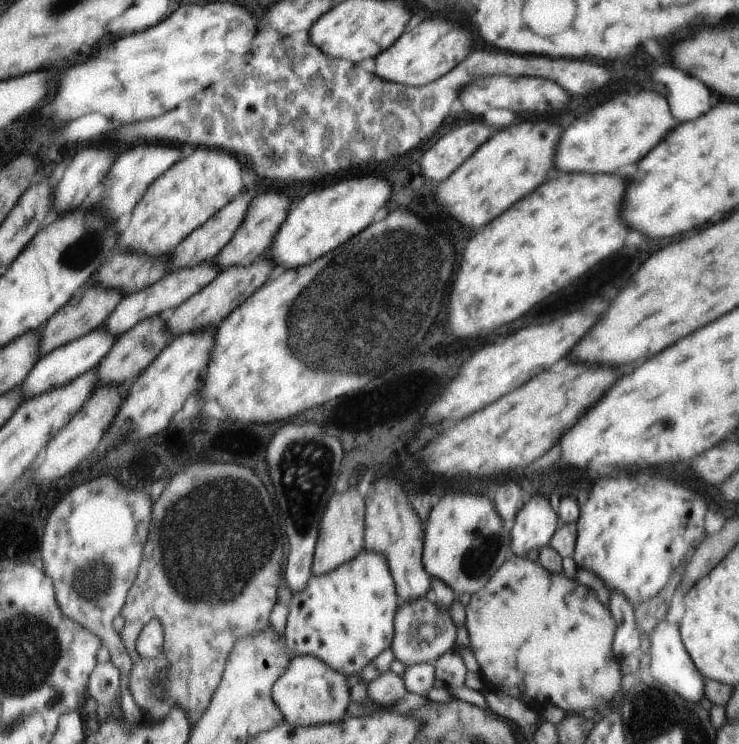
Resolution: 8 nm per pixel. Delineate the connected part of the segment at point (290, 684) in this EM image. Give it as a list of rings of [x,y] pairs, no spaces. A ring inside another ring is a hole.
[[[314,655],[291,657],[286,672],[274,683],[272,694],[285,722],[295,727],[340,723],[348,718],[347,708],[351,701],[348,677]]]

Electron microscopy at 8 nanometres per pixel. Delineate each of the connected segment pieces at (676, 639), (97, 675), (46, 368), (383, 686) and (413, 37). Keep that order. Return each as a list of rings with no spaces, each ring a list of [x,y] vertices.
[[[665,618],[660,619],[651,630],[649,641],[651,642],[649,648],[651,665],[649,668],[655,682],[669,686],[673,691],[680,694],[682,698],[692,700],[692,702],[698,702],[700,698],[704,697],[704,676],[697,669],[688,651],[685,649],[679,625],[670,623]]]
[[[109,660],[98,663],[88,679],[88,692],[97,704],[108,706],[118,695],[121,684],[121,670]]]
[[[99,326],[98,330],[92,330],[92,334],[82,336],[78,340],[67,342],[65,345],[50,351],[50,354],[45,354],[45,356],[40,358],[42,362],[39,360],[38,365],[21,384],[20,388],[23,392],[23,397],[27,401],[51,388],[62,386],[67,382],[73,381],[77,377],[76,374],[79,375],[84,370],[96,368],[100,364],[100,360],[108,354],[110,346],[114,346],[114,342],[116,342],[116,336],[112,336],[110,332],[106,332],[104,326]]]
[[[392,671],[380,673],[367,684],[367,696],[381,708],[390,708],[398,699],[408,693],[400,675]]]
[[[428,18],[422,20],[414,30],[404,32],[398,42],[394,42],[388,50],[384,50],[376,58],[376,74],[388,82],[418,86],[432,82],[444,74],[448,74],[456,64],[460,64],[468,52],[472,50],[472,36],[462,26],[454,24],[446,18]]]

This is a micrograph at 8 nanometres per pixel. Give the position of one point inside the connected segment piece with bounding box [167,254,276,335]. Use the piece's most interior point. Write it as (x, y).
(209, 307)

